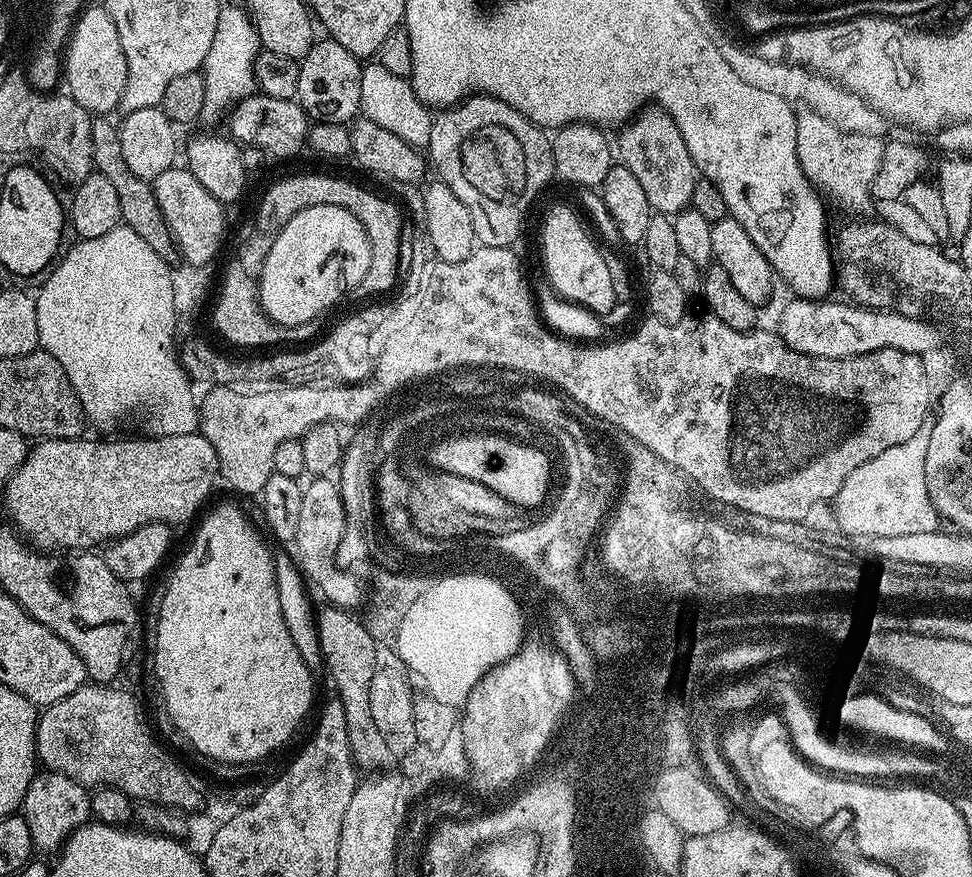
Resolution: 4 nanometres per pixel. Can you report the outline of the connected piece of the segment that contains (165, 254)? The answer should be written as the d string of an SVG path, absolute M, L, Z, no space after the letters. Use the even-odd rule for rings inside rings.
M104 114L97 115L90 126L90 142L94 145L93 169L102 174L114 186L118 193L118 210L123 227L134 230L164 260L172 262L177 259L178 249L172 232L168 229L166 218L162 218L162 210L158 206L158 198L154 198L154 190L149 181L138 178L130 166L126 166L126 158L122 155L122 142L120 129L115 123L111 124L109 117Z

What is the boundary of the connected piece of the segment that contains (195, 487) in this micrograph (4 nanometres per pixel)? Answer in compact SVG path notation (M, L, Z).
M199 431L190 434L174 434L173 436L152 436L148 440L88 440L77 438L75 440L49 440L41 439L40 444L29 451L28 457L18 466L18 470L8 479L8 485L2 489L4 504L12 515L11 523L15 525L21 536L27 538L40 550L96 550L114 540L121 540L123 536L139 533L147 524L180 524L188 520L204 504L204 499L212 492L216 480L218 484L218 469L220 463L216 457L214 446L201 436Z

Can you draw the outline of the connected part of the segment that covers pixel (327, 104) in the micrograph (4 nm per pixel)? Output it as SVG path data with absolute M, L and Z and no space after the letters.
M327 38L317 39L311 50L300 61L298 70L296 99L304 107L304 113L316 122L348 124L360 112L361 67L362 64L358 57L350 54L350 50L338 46L338 42Z

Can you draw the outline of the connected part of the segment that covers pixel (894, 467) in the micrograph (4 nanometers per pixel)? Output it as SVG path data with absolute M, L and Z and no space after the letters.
M927 431L914 434L910 442L902 442L898 446L890 446L878 454L878 458L870 458L870 462L862 462L846 482L842 482L842 490L838 490L834 507L839 531L849 537L893 536L894 534L926 534L937 531L938 517L936 507L930 502L930 494L926 490L926 446Z

